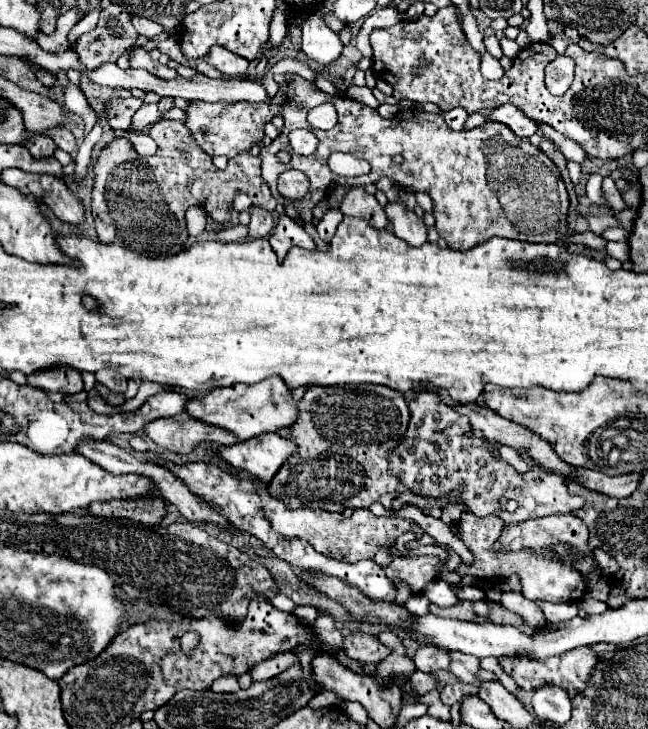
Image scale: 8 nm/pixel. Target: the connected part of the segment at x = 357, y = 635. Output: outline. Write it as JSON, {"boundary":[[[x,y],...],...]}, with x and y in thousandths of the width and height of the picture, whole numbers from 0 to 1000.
{"boundary":[[[542,867],[529,872],[529,892],[539,903],[554,905],[560,911],[582,911],[603,894],[579,872],[560,867]]]}

